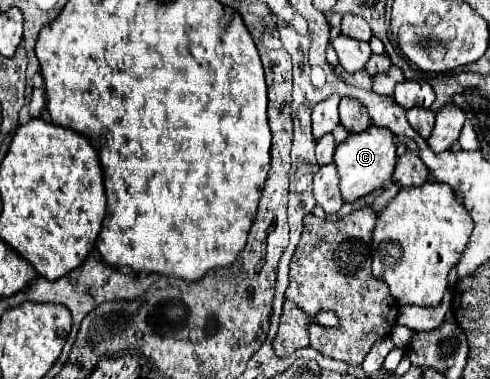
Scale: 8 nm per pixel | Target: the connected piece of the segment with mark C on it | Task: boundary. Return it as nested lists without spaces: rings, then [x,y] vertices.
[[[368,126],[360,134],[350,134],[342,144],[336,146],[334,164],[340,174],[340,192],[344,202],[354,202],[382,188],[392,178],[394,164],[396,164],[394,134],[388,128],[380,128],[380,126]]]

